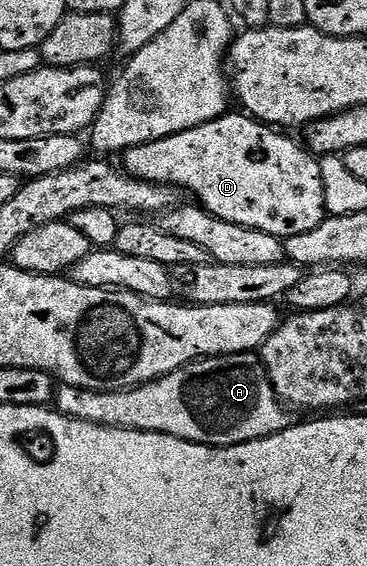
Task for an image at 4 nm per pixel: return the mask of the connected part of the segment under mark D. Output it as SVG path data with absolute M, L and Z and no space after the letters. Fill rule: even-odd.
M224 114L193 130L127 149L121 156L126 175L143 180L146 184L162 184L172 190L184 188L192 192L199 199L196 201L217 218L280 238L305 234L327 219L319 160L300 141L299 145L297 141L290 140L287 137L290 135L253 120L246 114L231 115Z

